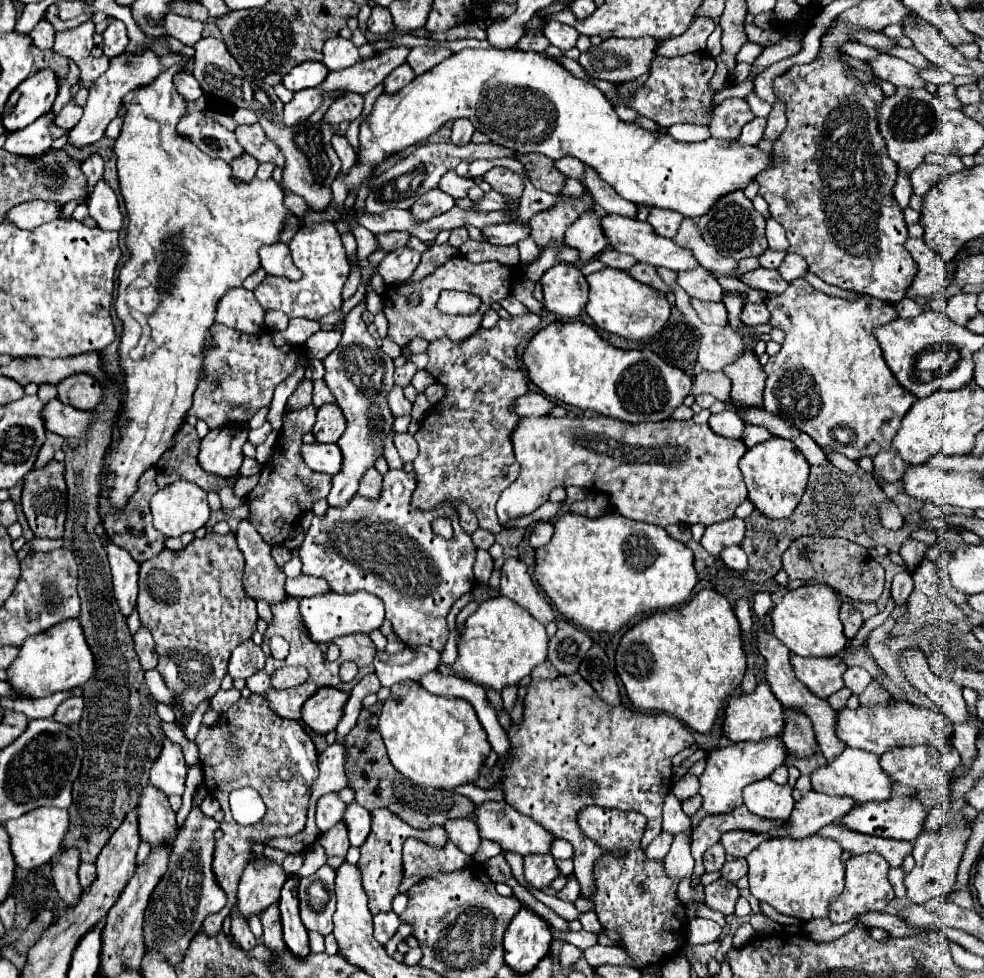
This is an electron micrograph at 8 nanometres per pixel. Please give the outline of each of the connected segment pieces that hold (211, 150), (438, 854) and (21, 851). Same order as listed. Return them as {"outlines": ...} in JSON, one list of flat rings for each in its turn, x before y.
{"outlines":[[[187,113,177,125,177,135,189,139,211,159,231,161,237,153,243,153,243,147,237,143,235,133,227,131,223,125,205,117,203,113]],[[407,839,403,843,403,885,401,893,409,891,411,885,421,883,433,873,453,873,471,865,471,857,459,851,453,843,447,843,445,849,431,849,421,839]],[[55,807,33,809,31,813,25,813,19,819,7,821,5,829,11,837,11,851,13,851,17,865,23,869,35,869,43,863,49,863,57,853,61,853,63,839,65,839,65,833,69,829,69,811,55,809]]]}

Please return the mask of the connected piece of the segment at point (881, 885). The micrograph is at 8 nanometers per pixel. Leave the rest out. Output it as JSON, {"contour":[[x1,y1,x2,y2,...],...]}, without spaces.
{"contour":[[865,853,865,855,859,855,859,857,851,857,845,867,847,867,845,889,829,905,829,919,833,923,845,923,845,921,851,921,851,919,855,919,857,915,863,915,863,913,883,911,891,903,895,893,893,893,893,885,887,879,889,865,879,853]]}

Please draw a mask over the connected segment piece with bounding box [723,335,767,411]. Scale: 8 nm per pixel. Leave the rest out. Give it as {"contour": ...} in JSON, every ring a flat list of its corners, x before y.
{"contour":[[743,335,743,341,749,345,745,351,729,365,723,367,727,377,731,377,731,405,735,409,763,409,763,389,767,381,767,373,763,371,759,357,755,355,755,345,759,335]]}

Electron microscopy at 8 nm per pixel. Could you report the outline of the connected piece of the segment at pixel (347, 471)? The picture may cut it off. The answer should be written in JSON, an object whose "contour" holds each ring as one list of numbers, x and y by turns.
{"contour":[[367,299,359,301,357,307,353,307,345,317,345,329,339,345,323,359,325,383,337,397,337,405,347,419,347,429,337,441,337,445,343,449,343,473,333,475,333,489,327,497,329,507,345,507,357,495,365,471,373,469,375,461,383,457,383,443,395,423,395,417,387,403,387,395,395,387,395,365,393,359,385,355,379,343,369,335,361,319,363,311,367,311]]}

